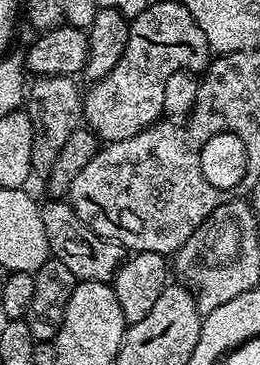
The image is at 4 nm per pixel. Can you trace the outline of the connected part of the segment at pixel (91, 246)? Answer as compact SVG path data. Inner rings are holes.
M46 200L40 206L40 220L44 224L44 236L50 254L70 269L79 282L105 282L113 279L114 273L124 261L123 247L111 238L101 238L94 230L89 230L78 219L76 212L66 200Z

